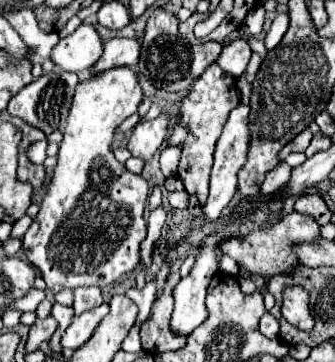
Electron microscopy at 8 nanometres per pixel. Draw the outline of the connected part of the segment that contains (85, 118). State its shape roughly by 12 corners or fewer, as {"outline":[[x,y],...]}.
{"outline":[[128,67],[76,87],[58,163],[22,237],[52,293],[140,263],[144,177],[116,129]]}

